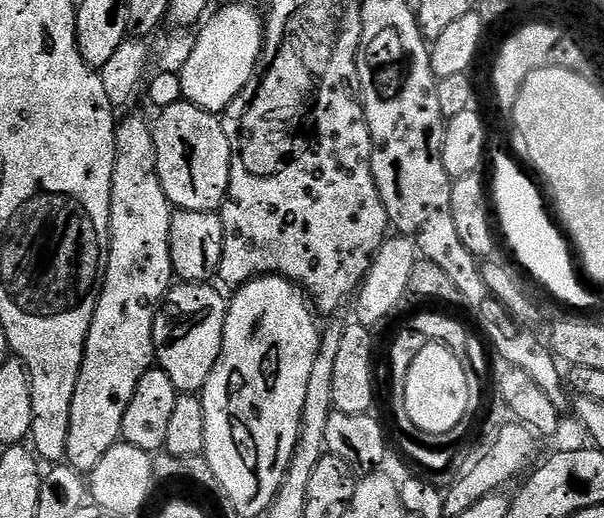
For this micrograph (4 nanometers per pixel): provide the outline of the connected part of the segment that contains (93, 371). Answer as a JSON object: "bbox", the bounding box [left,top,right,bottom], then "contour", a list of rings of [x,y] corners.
{"bbox":[65,114,176,472],"contour":[[[138,114],[128,115],[123,122],[121,119],[114,131],[114,149],[114,171],[110,181],[110,237],[104,250],[104,273],[90,314],[90,331],[86,337],[86,351],[76,392],[72,396],[68,424],[65,461],[79,472],[94,470],[104,452],[120,441],[124,412],[132,400],[136,384],[140,384],[140,376],[155,365],[154,319],[176,278],[170,255],[172,207],[154,166],[156,156],[151,123],[145,122]]]}

